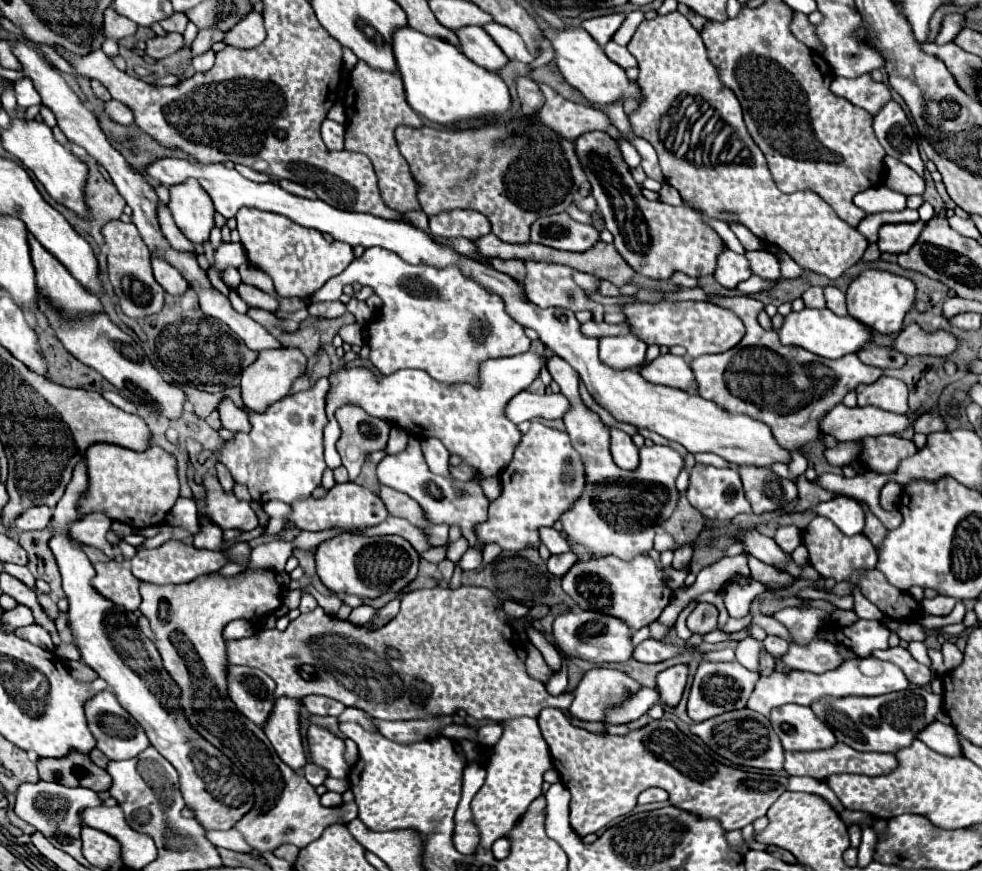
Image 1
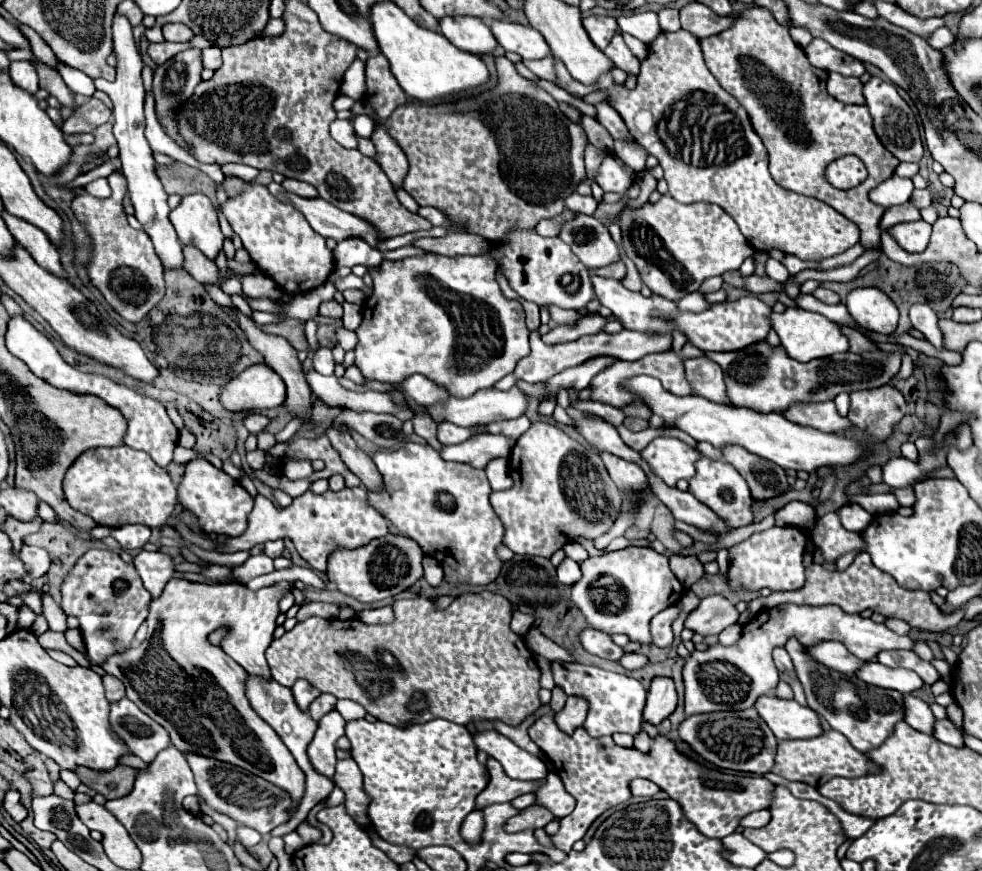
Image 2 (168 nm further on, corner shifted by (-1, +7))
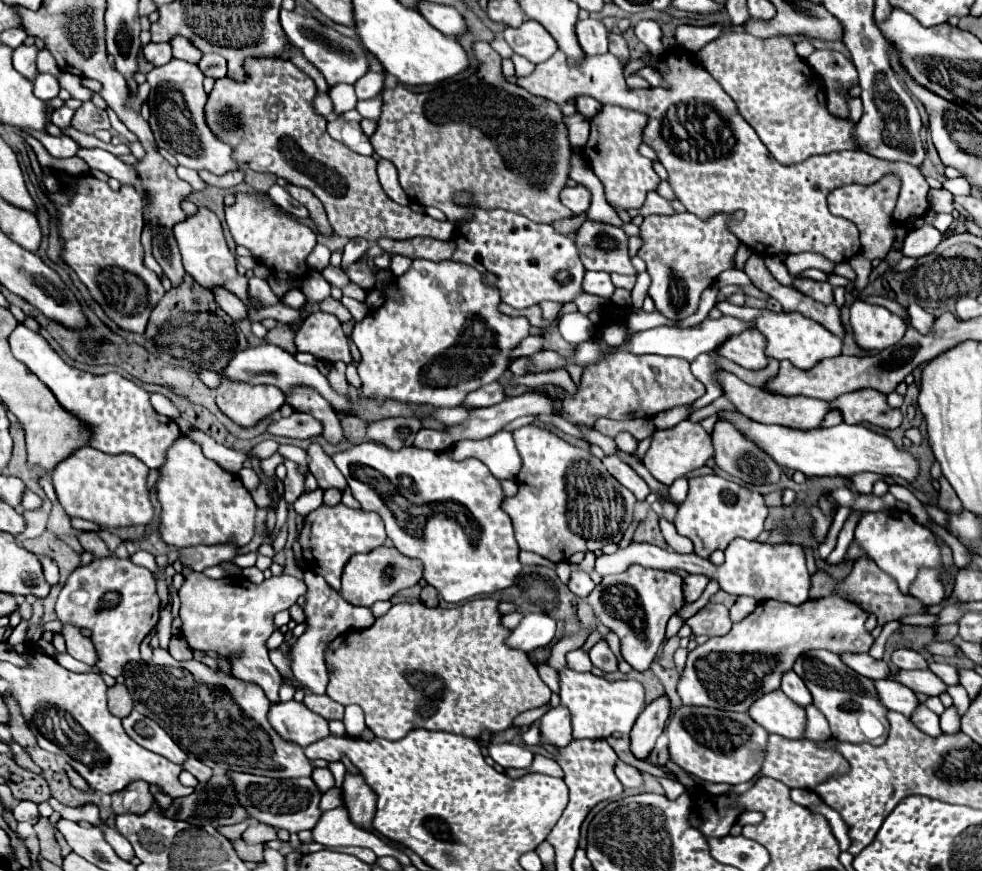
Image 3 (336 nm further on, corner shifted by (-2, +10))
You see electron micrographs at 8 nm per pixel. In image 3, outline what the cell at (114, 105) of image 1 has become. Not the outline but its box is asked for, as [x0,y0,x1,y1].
[72,101,110,133]

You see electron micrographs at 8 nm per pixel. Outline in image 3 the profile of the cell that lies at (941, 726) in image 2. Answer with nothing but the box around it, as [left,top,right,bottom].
[910,703,942,737]

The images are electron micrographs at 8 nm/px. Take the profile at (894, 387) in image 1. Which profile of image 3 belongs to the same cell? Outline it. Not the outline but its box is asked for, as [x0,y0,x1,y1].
[830,389,902,429]

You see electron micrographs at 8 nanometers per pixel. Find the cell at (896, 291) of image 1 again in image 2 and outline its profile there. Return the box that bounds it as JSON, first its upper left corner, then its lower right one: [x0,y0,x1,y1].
[847,286,899,334]

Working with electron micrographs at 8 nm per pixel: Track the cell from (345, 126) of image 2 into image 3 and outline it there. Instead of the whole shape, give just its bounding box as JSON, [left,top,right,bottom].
[328,119,374,155]

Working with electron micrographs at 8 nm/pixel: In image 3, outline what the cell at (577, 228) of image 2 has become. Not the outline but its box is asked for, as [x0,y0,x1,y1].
[576,221,636,275]

